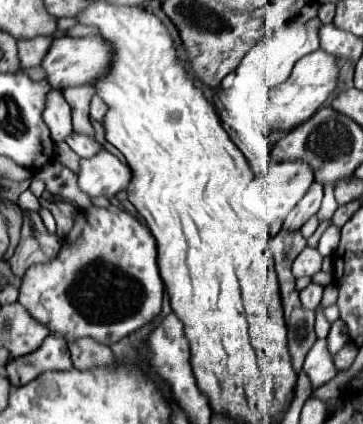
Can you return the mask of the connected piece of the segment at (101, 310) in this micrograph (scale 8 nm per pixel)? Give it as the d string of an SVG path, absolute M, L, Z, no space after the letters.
M90 206L88 214L78 212L74 218L74 228L64 238L60 254L48 264L32 266L20 286L18 302L26 312L48 326L52 334L60 334L66 342L80 338L92 338L100 344L112 346L114 342L150 324L160 314L164 284L156 266L156 242L150 230L126 210L118 206L96 208Z

